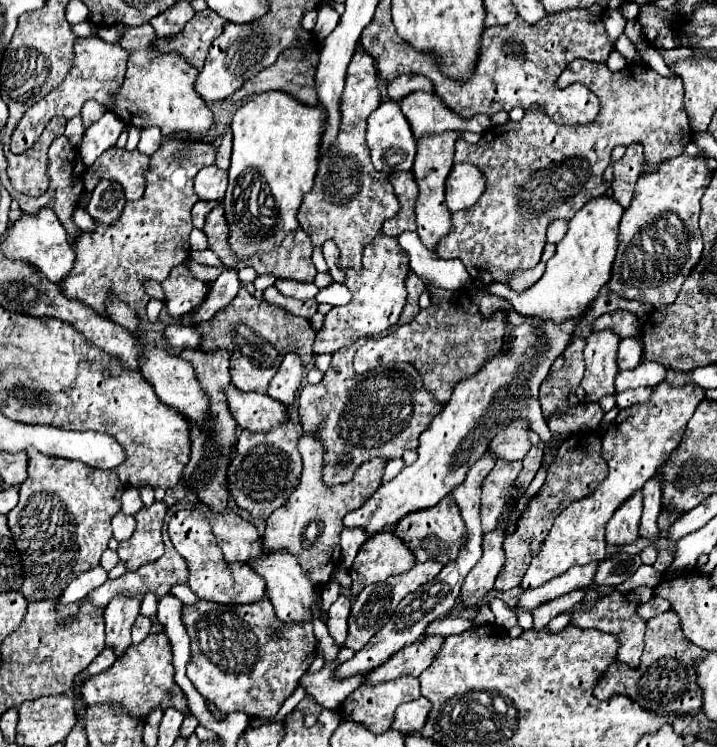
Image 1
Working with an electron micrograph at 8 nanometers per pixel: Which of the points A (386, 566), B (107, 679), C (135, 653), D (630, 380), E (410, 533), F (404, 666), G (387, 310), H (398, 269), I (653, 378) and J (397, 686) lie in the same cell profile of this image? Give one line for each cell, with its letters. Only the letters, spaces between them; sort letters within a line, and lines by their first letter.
A
B C
D I
E
F
G H
J

